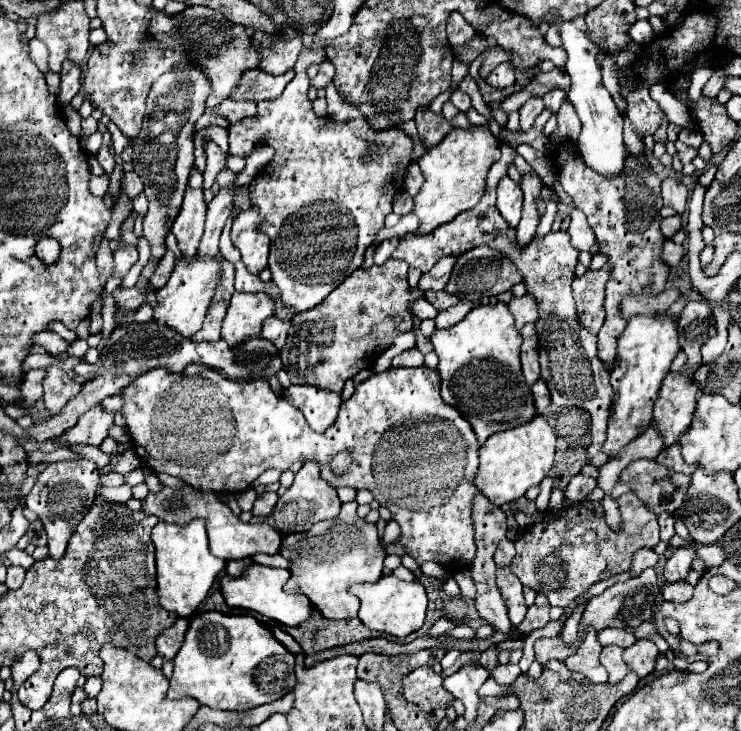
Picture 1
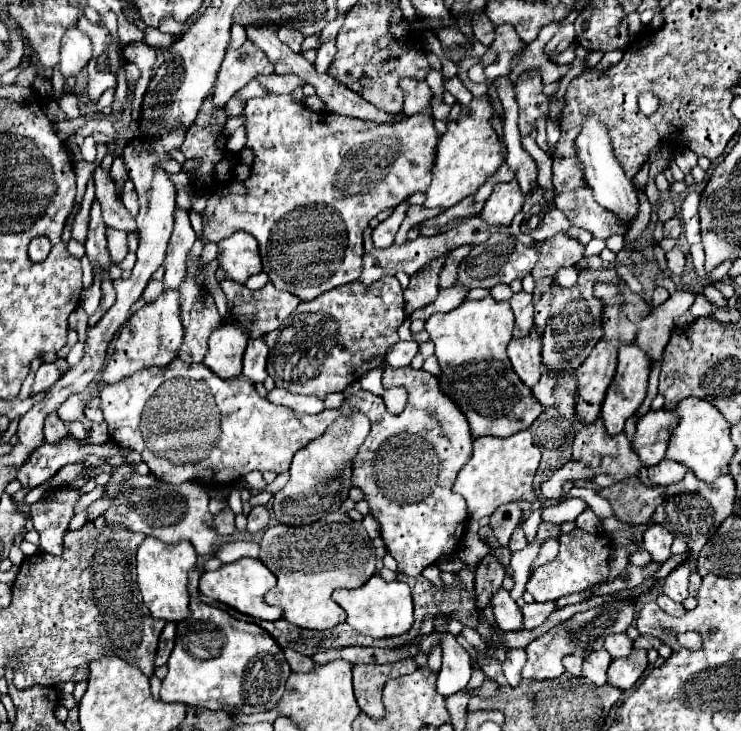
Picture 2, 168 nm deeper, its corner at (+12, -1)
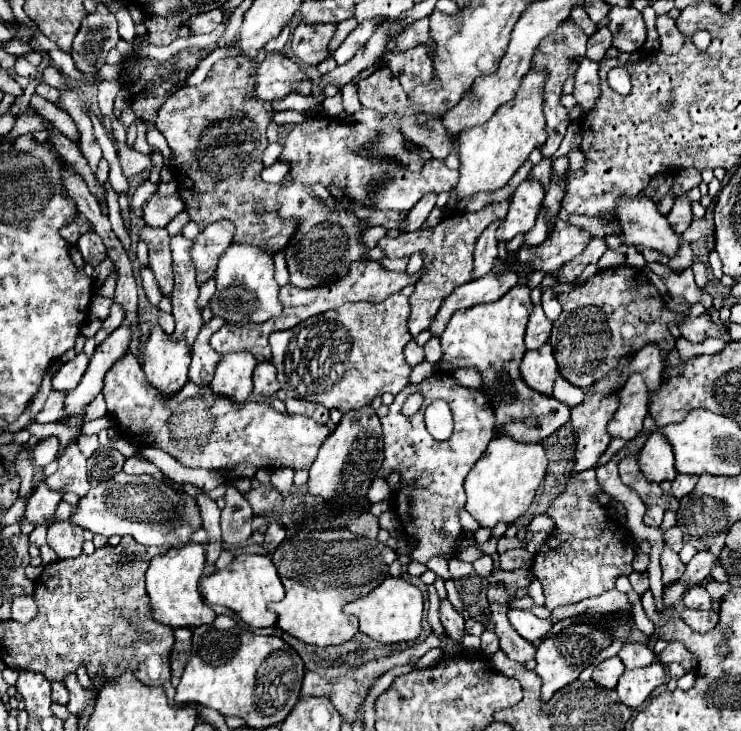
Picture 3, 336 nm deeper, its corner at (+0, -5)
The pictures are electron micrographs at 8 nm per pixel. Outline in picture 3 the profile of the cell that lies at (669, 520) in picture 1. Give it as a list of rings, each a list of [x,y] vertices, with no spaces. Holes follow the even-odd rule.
[[[664,545],[664,551],[662,551],[662,555],[660,555],[660,565],[662,565],[662,571],[664,571],[664,575],[662,575],[662,583],[664,585],[670,585],[670,583],[674,583],[676,579],[680,579],[680,575],[684,573],[684,563],[680,561],[680,557],[678,557],[678,553],[676,551],[672,551],[668,545]]]

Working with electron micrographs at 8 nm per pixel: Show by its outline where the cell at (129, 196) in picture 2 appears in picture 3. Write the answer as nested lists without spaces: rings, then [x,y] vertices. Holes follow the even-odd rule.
[[[154,193],[142,207],[144,221],[150,227],[166,227],[180,211],[184,211],[184,201],[178,197],[178,193],[162,197]]]

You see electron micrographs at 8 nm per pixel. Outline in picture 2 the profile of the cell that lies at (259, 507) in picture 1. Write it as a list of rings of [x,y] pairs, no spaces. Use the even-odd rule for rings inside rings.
[[[254,507],[248,515],[248,531],[250,533],[258,533],[258,531],[264,531],[268,527],[268,521],[270,521],[270,513],[266,507]]]

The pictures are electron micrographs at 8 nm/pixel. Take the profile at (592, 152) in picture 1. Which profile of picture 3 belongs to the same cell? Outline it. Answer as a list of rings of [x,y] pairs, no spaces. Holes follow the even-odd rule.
[[[622,195],[616,199],[616,219],[622,225],[622,243],[642,245],[662,251],[666,257],[674,257],[680,245],[680,235],[676,235],[664,215],[656,209],[656,203],[648,197]]]

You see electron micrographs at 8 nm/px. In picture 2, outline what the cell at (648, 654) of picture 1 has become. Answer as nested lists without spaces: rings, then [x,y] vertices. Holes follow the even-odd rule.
[[[634,649],[632,655],[624,657],[624,659],[614,659],[608,667],[608,683],[612,683],[614,687],[628,691],[632,689],[638,679],[644,675],[648,667],[648,659],[646,659],[646,651],[644,649]]]

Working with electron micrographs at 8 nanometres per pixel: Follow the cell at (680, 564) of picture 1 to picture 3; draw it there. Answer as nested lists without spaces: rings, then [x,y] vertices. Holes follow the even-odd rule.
[[[696,585],[696,587],[690,587],[684,597],[682,597],[682,603],[690,609],[712,609],[712,599],[710,595],[706,593],[706,589],[702,585]]]

